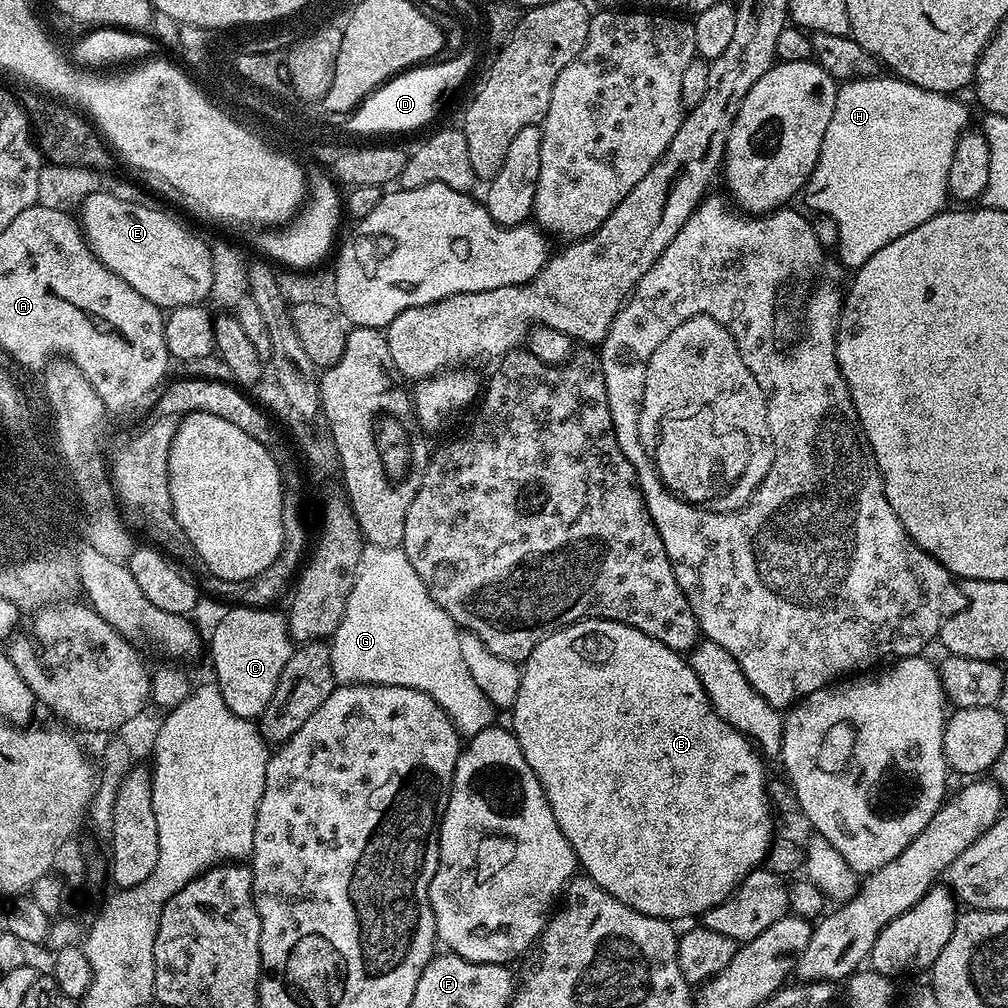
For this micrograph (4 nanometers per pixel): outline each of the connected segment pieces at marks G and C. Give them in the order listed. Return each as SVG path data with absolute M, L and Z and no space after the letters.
M365 543L358 570L354 578L354 586L346 598L346 610L342 614L342 622L338 622L338 630L330 638L330 666L337 685L345 684L385 684L386 686L406 686L414 690L422 690L446 710L450 722L461 737L471 738L482 734L482 730L493 727L497 723L498 709L482 694L470 678L470 670L466 670L466 662L462 662L462 653L458 647L461 629L430 598L422 578L418 578L418 570L410 566L410 558L406 558L403 547L383 548Z
M232 606L228 613L212 628L212 641L207 641L206 652L212 655L212 672L214 683L220 689L226 706L238 718L255 721L266 710L270 698L274 694L274 686L278 686L278 678L282 678L282 666L292 656L294 641L288 633L288 622L283 611L272 612L271 607Z

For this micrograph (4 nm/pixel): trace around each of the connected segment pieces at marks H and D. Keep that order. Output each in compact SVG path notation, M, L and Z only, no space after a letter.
M891 74L850 80L839 85L834 102L834 114L830 118L830 126L826 126L826 134L822 138L820 157L806 185L806 196L808 192L808 204L814 211L829 216L836 223L837 254L835 253L835 255L845 269L861 268L867 260L874 258L874 254L878 254L878 250L882 250L882 246L890 246L890 242L894 242L894 238L902 238L902 234L910 234L910 230L922 226L922 222L926 222L945 211L947 204L944 203L949 203L950 200L948 195L948 171L950 170L950 162L954 158L954 146L958 142L961 132L968 127L968 108L960 101L960 98L952 94L931 92L925 88L919 88Z
M470 44L459 49L454 57L442 62L430 62L407 69L368 94L369 102L364 112L352 120L356 128L348 132L352 136L386 134L388 132L410 132L422 127L434 114L438 102L446 92L458 87L473 68L477 52Z

